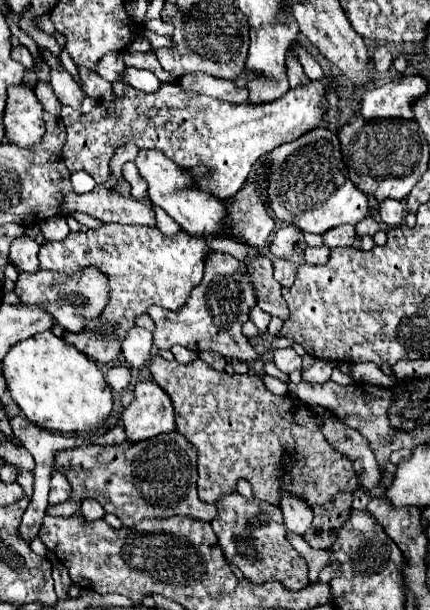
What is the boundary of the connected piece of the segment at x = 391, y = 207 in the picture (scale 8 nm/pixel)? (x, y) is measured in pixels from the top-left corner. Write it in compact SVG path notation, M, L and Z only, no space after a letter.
M385 200L385 202L381 204L381 208L379 208L379 216L381 216L381 220L383 220L387 226L395 228L395 226L401 226L401 224L403 224L405 208L403 208L403 204L397 202L397 200Z

